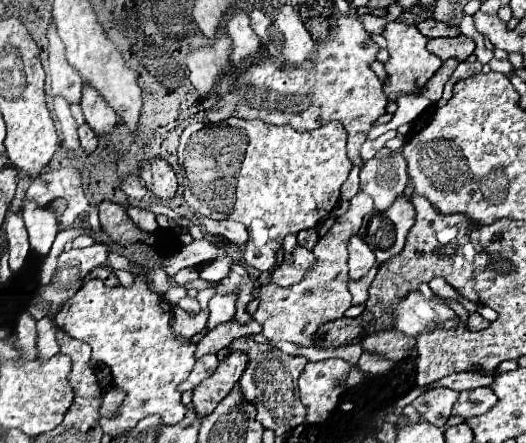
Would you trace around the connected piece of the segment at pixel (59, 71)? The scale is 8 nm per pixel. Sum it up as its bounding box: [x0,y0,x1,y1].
[46,24,82,102]

